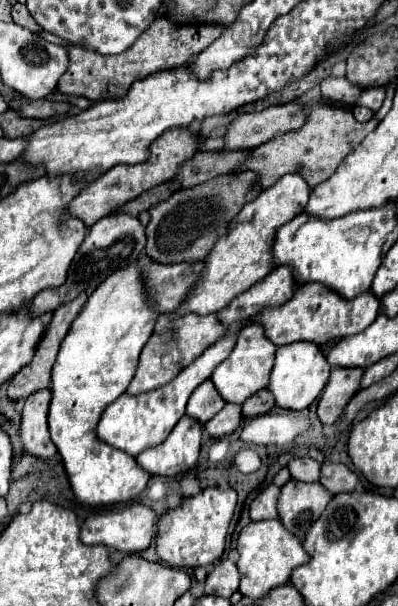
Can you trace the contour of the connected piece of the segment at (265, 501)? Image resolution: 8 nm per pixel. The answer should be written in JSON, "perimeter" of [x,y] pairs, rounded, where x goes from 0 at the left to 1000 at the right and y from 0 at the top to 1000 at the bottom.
{"perimeter":[[[671,800],[661,810],[651,810],[646,820],[626,833],[631,856],[636,860],[691,856],[696,853],[696,817],[701,817],[696,800]]]}

